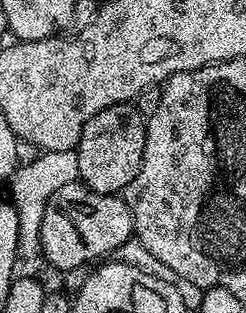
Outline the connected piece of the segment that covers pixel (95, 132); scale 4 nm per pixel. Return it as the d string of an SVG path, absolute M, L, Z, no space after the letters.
M131 103L110 106L84 123L74 149L78 158L79 179L98 194L111 196L123 193L124 188L134 182L134 174L138 174L142 166L145 146L146 120L140 111Z

